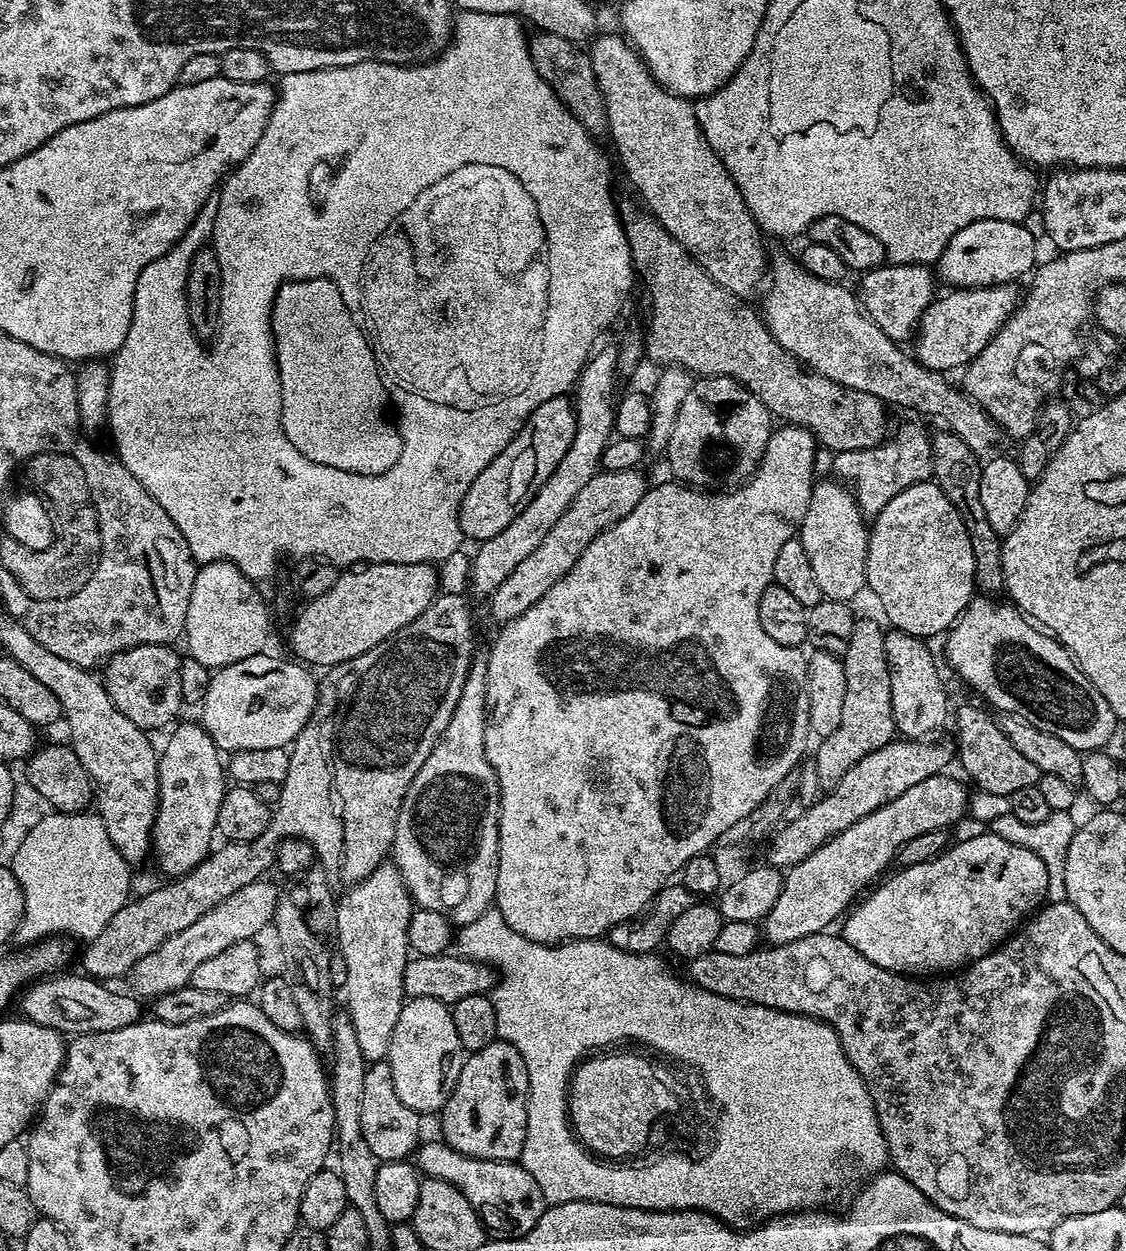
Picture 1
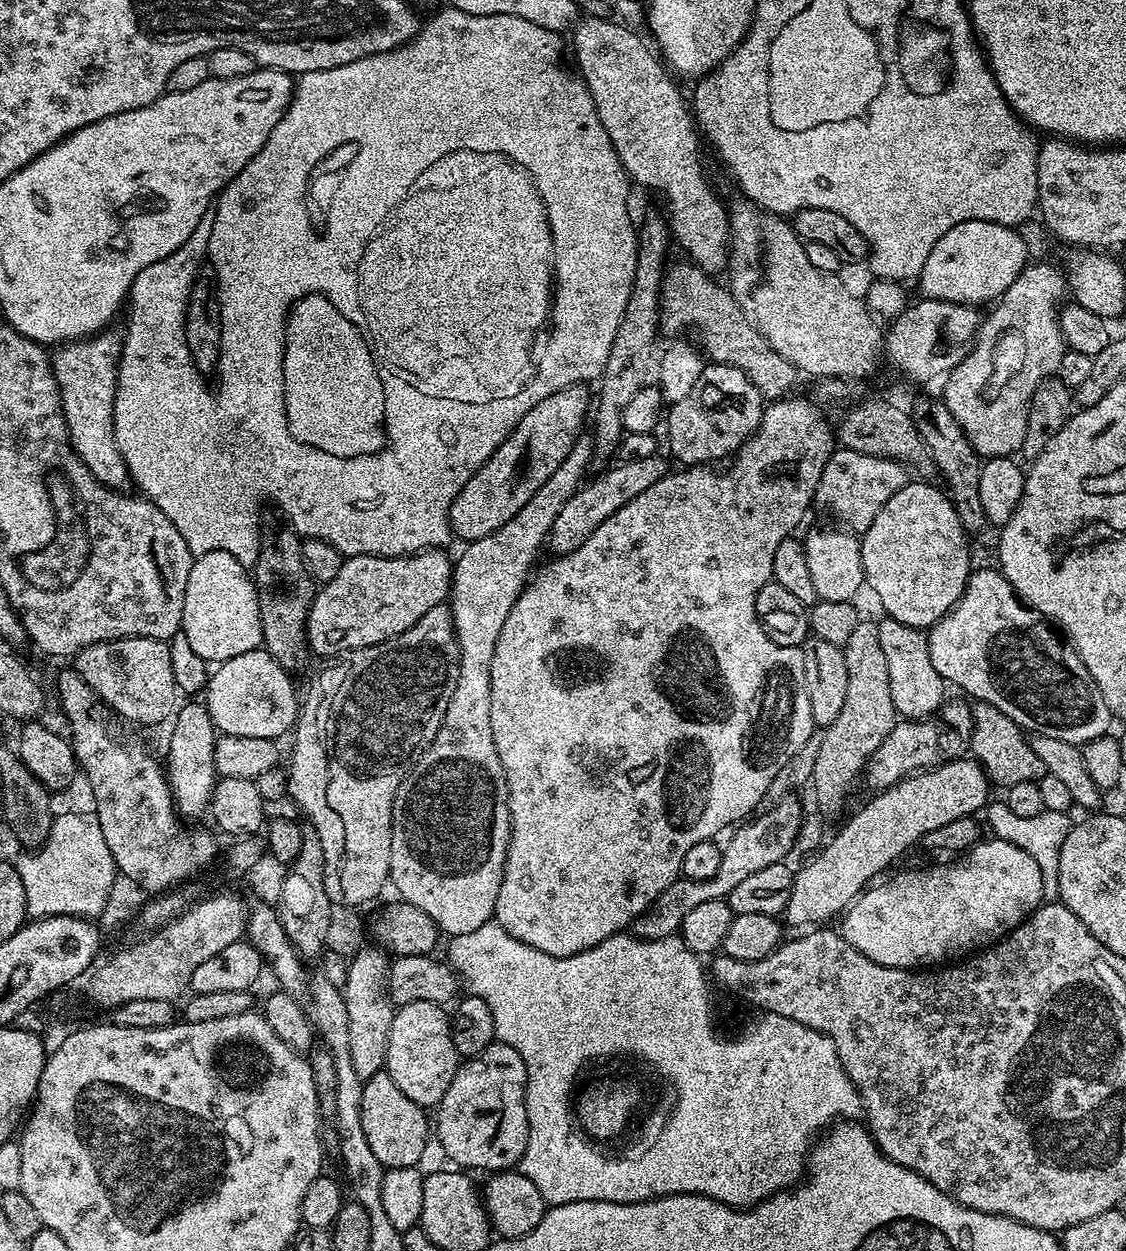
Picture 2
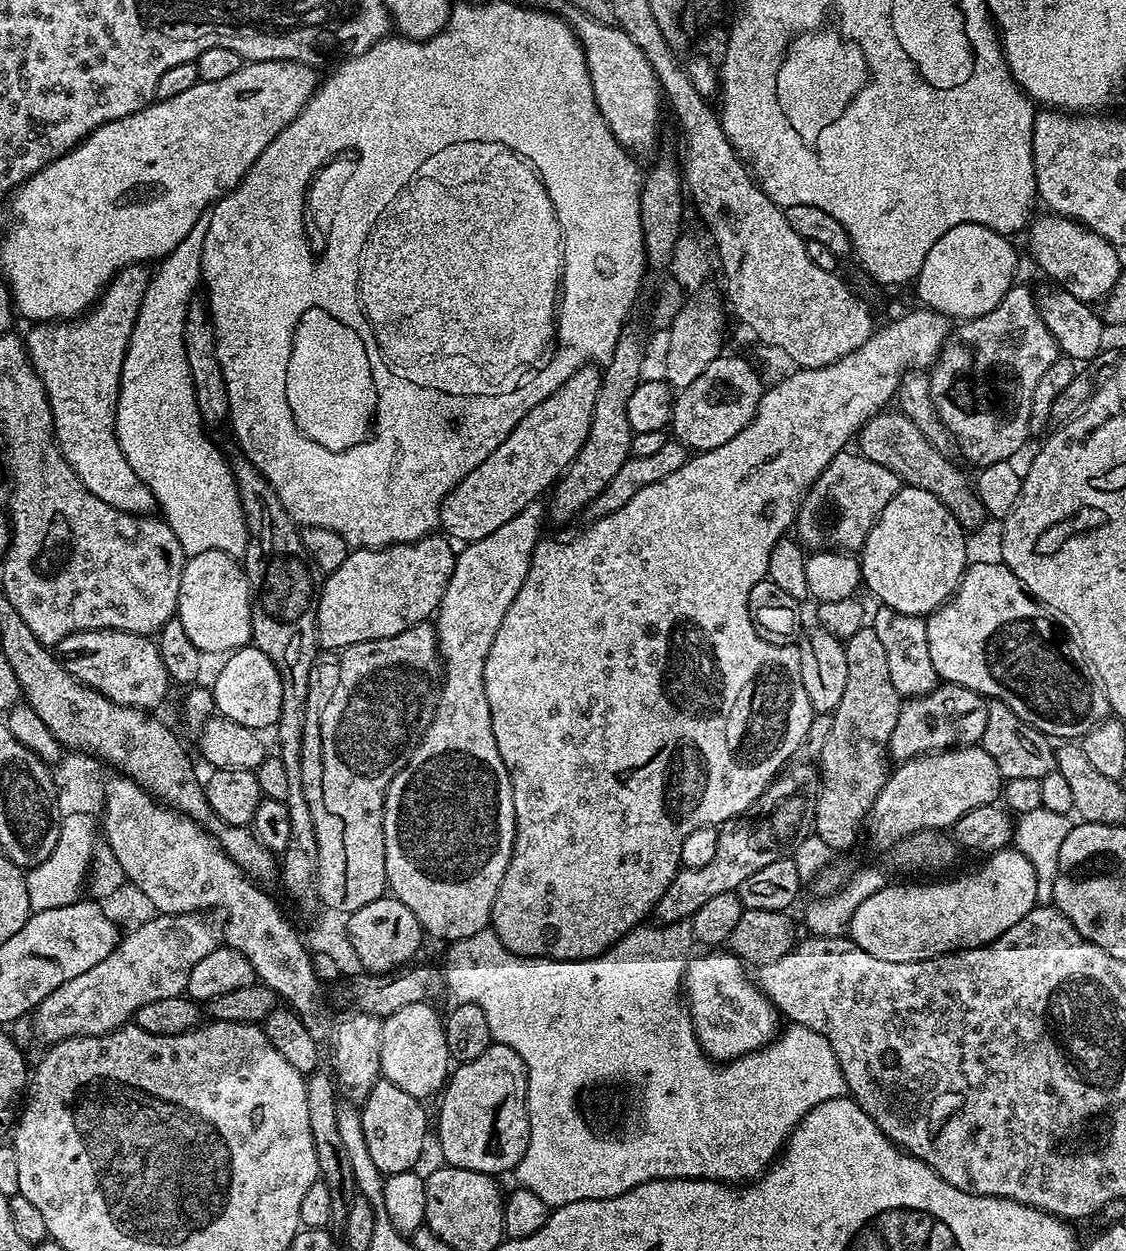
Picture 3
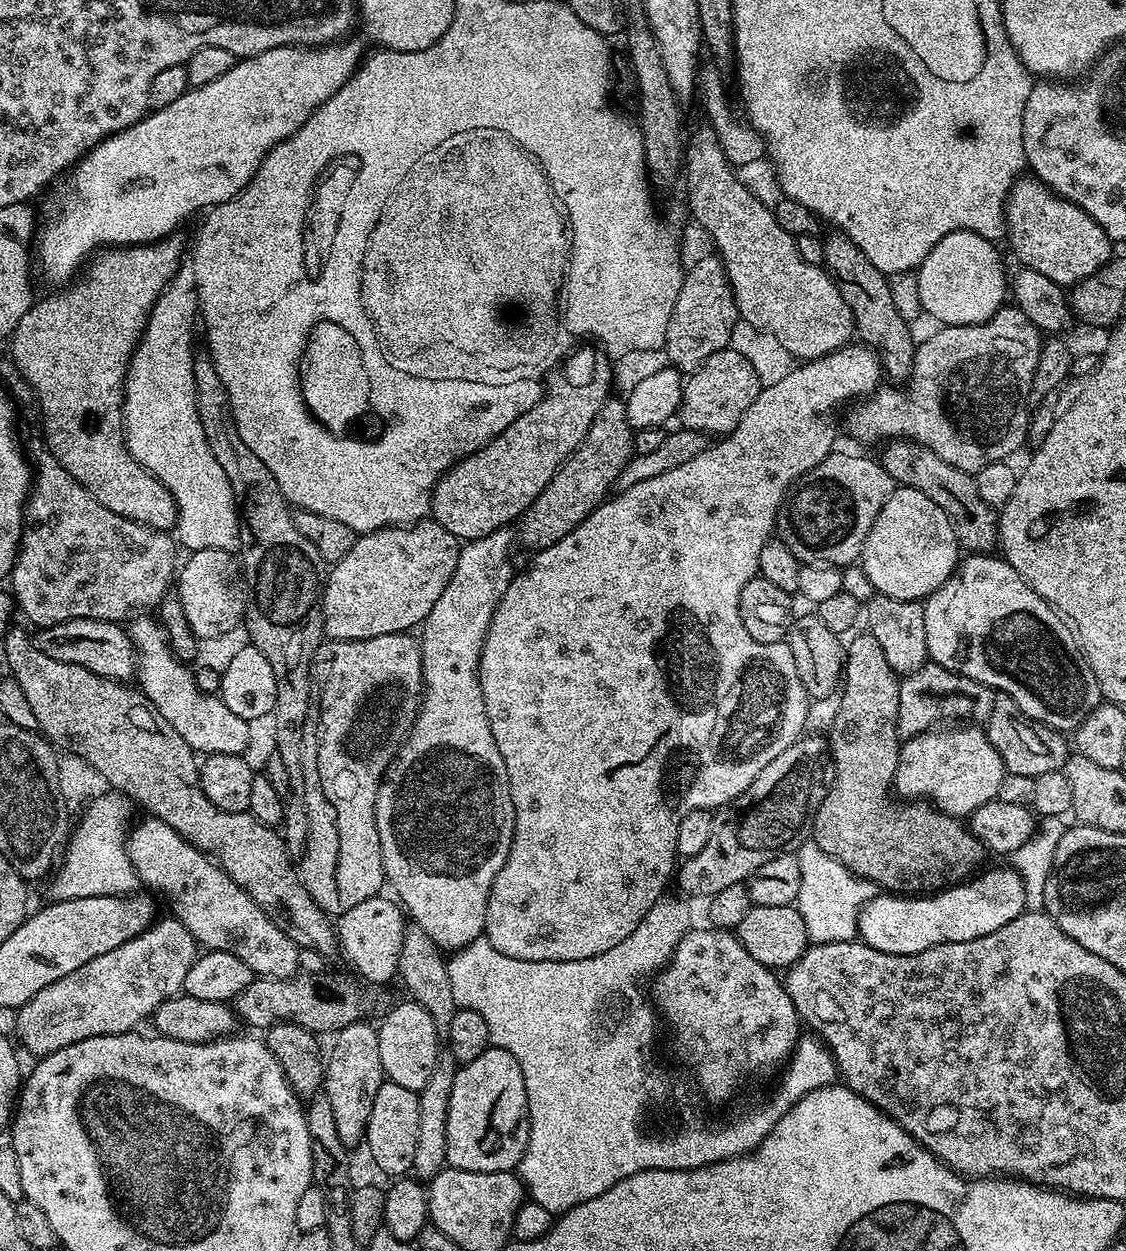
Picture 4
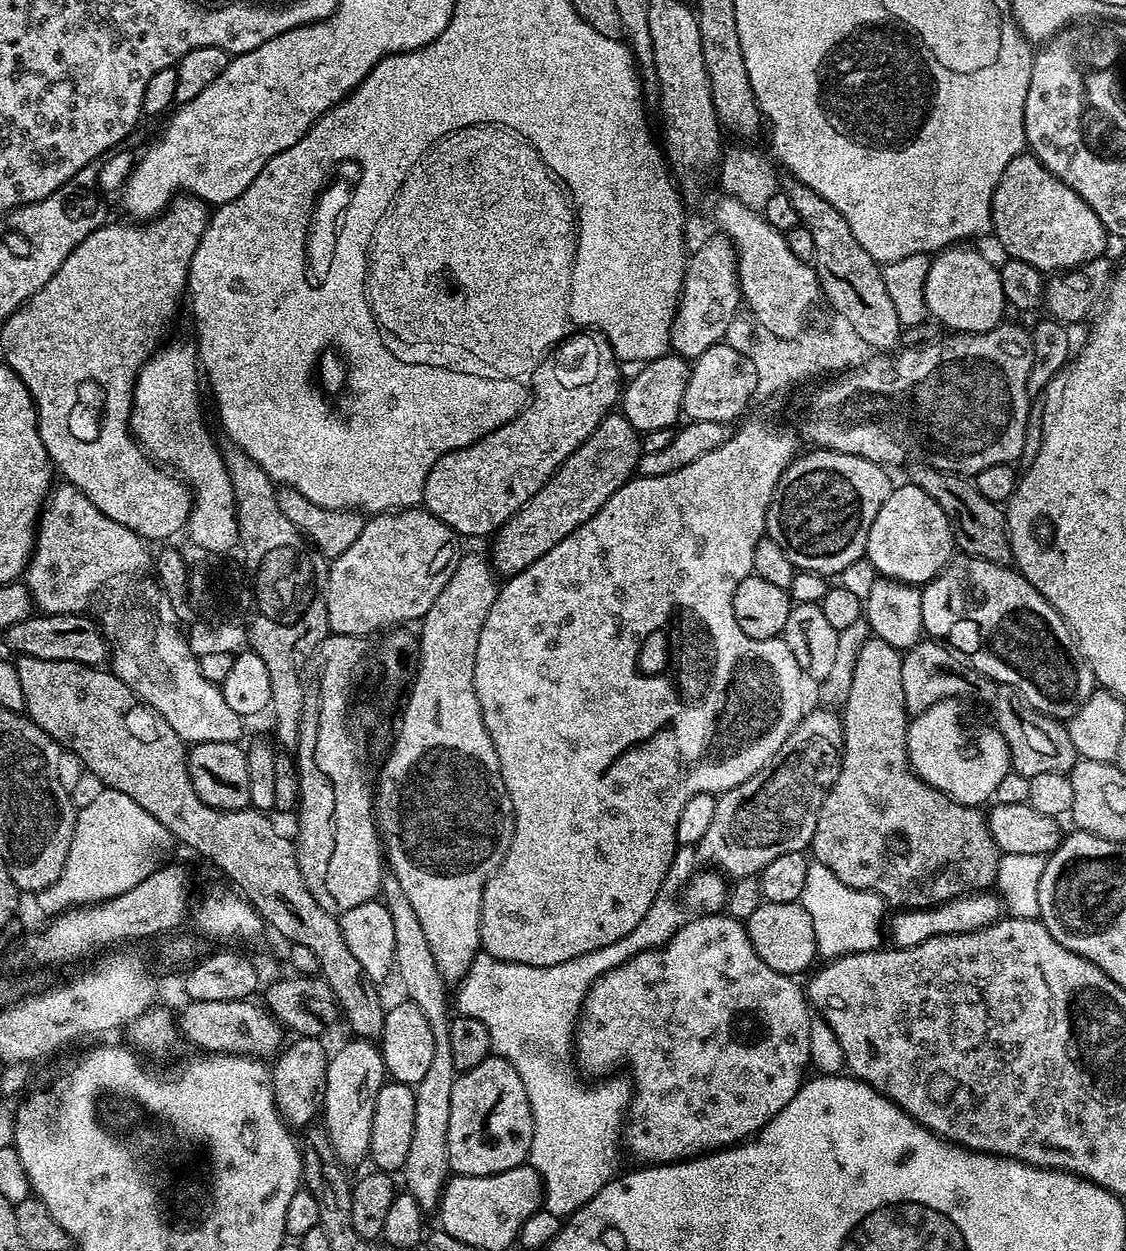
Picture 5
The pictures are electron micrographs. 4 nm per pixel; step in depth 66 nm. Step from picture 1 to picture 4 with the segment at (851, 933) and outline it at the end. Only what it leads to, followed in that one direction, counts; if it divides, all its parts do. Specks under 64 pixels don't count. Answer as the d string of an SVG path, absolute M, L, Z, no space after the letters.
M1011 866L983 872L935 894L877 894L860 909L856 917L859 939L882 954L909 956L922 954L922 950L930 950L930 946L942 946L946 942L970 942L974 938L982 938L982 934L994 934L994 930L1002 930L1006 922L1014 922L1014 918L1026 911L1022 878Z

